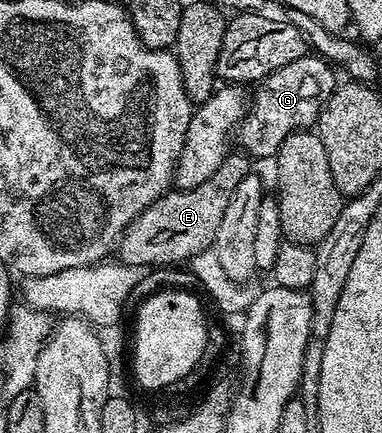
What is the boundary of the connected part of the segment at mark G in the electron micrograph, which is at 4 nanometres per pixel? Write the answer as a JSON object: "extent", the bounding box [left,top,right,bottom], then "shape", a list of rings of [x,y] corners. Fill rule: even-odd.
{"extent":[238,53,338,160],"shape":[[[309,53],[267,75],[255,88],[256,95],[254,91],[248,112],[244,114],[244,119],[239,125],[238,139],[240,135],[240,143],[245,147],[241,148],[253,160],[271,160],[282,145],[282,141],[290,137],[290,133],[311,128],[319,120],[324,102],[332,96],[332,92],[338,86],[335,74],[337,75],[337,72],[333,64],[327,59]]]}

